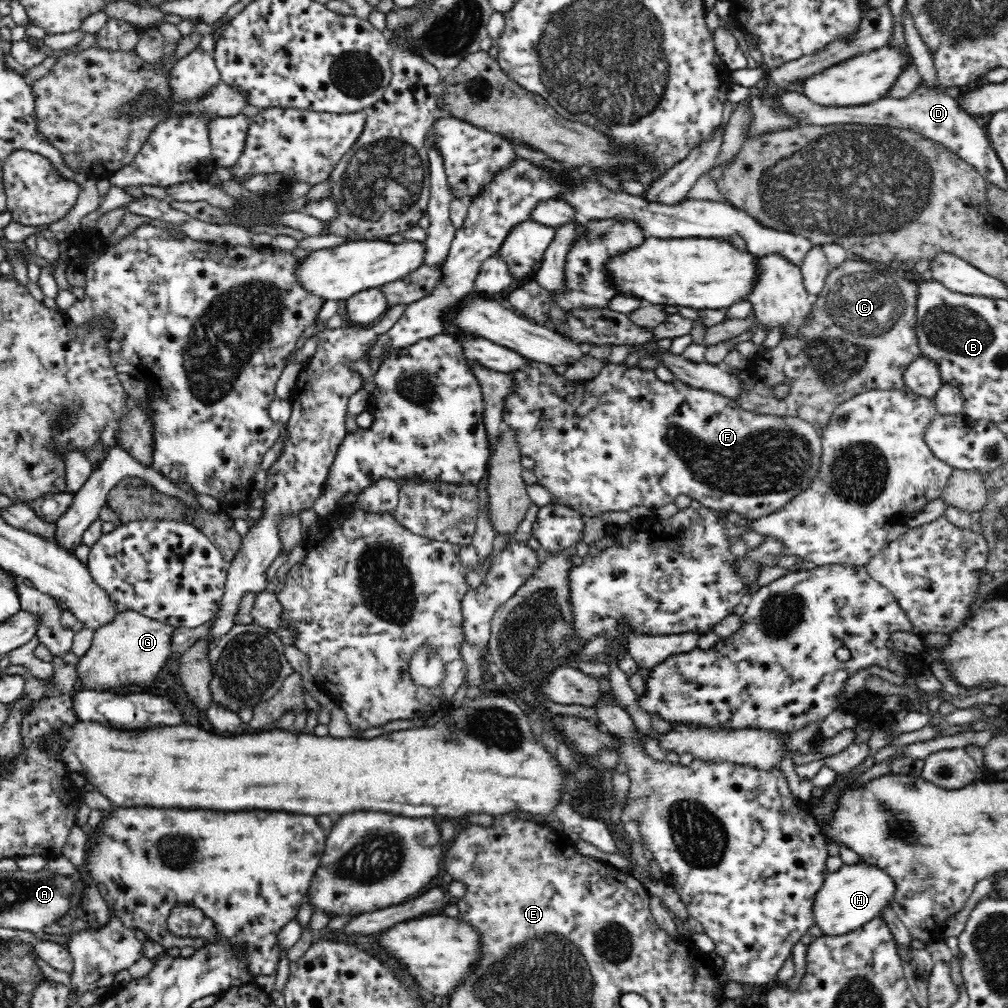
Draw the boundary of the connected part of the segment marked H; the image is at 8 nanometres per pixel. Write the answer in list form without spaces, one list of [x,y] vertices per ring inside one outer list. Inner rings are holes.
[[[862,860],[857,864],[843,865],[836,872],[828,873],[822,888],[815,894],[812,907],[815,925],[827,936],[843,936],[860,928],[879,916],[886,905],[893,901],[896,885],[894,879],[878,867],[868,865]]]

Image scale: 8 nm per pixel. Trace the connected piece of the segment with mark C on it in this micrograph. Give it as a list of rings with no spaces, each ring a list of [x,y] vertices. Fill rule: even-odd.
[[[846,259],[842,264],[834,268],[834,270],[828,273],[826,277],[825,284],[821,288],[820,294],[813,299],[813,309],[810,314],[811,320],[807,323],[807,327],[800,329],[800,336],[798,338],[782,338],[780,343],[777,346],[772,348],[765,348],[760,346],[760,350],[756,352],[756,356],[750,361],[748,370],[750,370],[749,378],[752,386],[746,388],[744,392],[750,390],[748,396],[742,396],[738,400],[738,404],[746,410],[752,410],[752,412],[762,412],[765,415],[776,415],[776,416],[791,416],[798,417],[810,424],[813,424],[815,429],[824,428],[829,422],[831,414],[834,412],[840,404],[862,394],[862,392],[868,392],[870,390],[882,390],[882,391],[904,391],[907,389],[906,383],[904,382],[904,374],[906,368],[909,368],[909,365],[918,360],[921,356],[921,348],[919,347],[918,338],[917,338],[917,298],[918,296],[918,285],[906,279],[904,272],[902,270],[885,270],[883,266],[875,266],[869,262],[864,261],[855,261]],[[788,360],[794,360],[792,364],[796,364],[796,360],[802,364],[802,370],[796,378],[790,378],[786,376],[784,372],[784,366],[788,364]],[[778,383],[788,383],[790,386],[790,395],[785,400],[778,400],[774,397],[774,388],[778,386]]]

